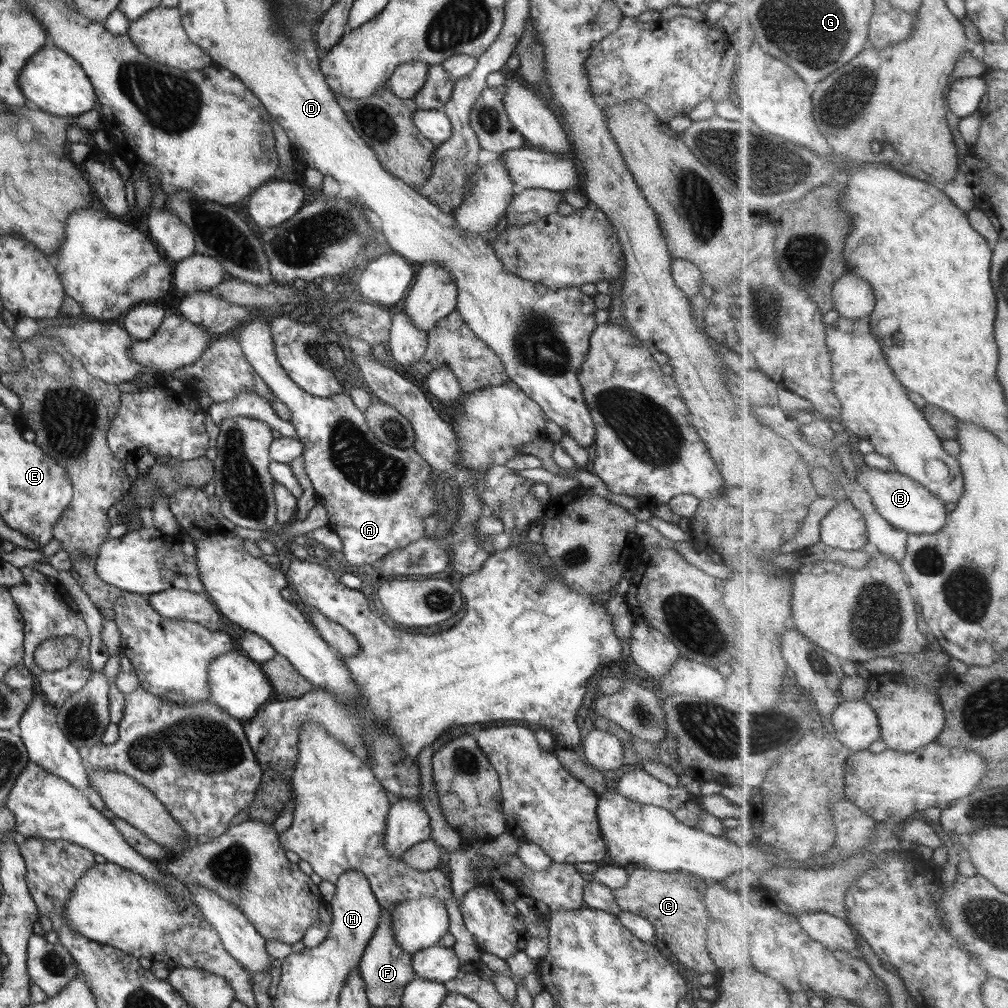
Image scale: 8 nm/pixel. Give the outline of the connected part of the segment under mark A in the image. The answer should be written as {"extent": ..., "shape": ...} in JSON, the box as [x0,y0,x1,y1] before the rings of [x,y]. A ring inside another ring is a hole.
{"extent":[235,311,442,569],"shape":[[[255,311],[252,318],[239,326],[235,333],[246,360],[269,386],[269,389],[290,410],[290,422],[294,425],[300,442],[304,445],[304,468],[320,501],[327,510],[327,526],[342,540],[342,554],[352,566],[368,569],[377,560],[394,549],[402,549],[426,536],[424,518],[436,514],[442,507],[438,502],[439,486],[434,486],[431,467],[414,448],[394,448],[380,442],[366,424],[364,412],[358,409],[352,398],[344,393],[328,398],[312,396],[302,390],[284,371],[276,357],[269,316]]]}

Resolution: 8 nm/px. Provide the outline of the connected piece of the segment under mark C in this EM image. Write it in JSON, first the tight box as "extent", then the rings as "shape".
{"extent":[614,867,718,975],"shape":[[[634,867],[629,870],[628,882],[618,888],[614,893],[616,903],[622,911],[631,912],[649,920],[654,925],[654,945],[666,958],[672,956],[672,960],[679,962],[681,968],[685,967],[695,975],[703,972],[718,972],[717,965],[712,956],[706,950],[706,922],[712,915],[704,897],[703,888],[694,888],[696,884],[704,884],[702,880],[696,880],[696,876],[686,871],[658,872],[651,869]]]}

